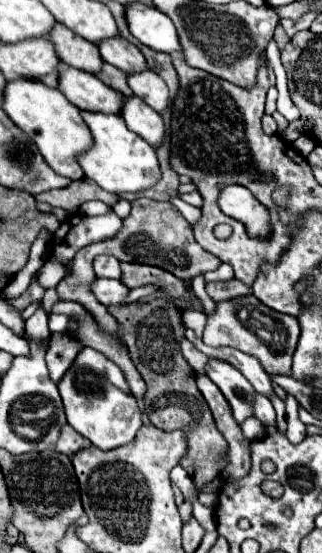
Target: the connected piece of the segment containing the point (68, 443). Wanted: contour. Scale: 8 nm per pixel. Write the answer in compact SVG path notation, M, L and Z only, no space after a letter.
M63 425L61 437L59 437L57 445L55 445L57 451L61 451L65 455L73 455L73 453L77 453L81 449L87 449L87 447L91 447L91 441L89 439L81 437L71 425Z

